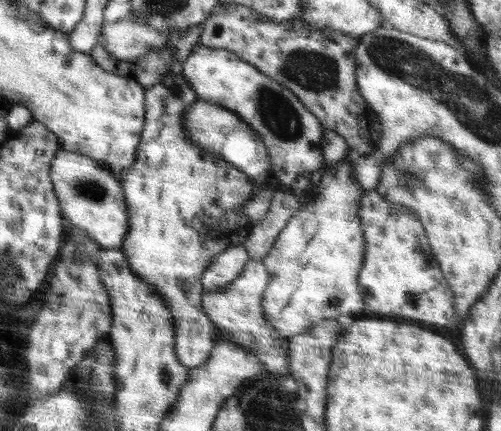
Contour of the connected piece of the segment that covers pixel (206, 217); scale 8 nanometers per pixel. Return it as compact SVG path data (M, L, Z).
M179 68L174 71L169 72L163 79L154 86L145 89L145 122L143 124L143 129L140 135L140 140L138 143L138 150L136 150L136 158L134 162L124 170L123 179L121 181L121 187L124 191L125 203L128 211L128 223L130 223L130 228L128 228L128 234L122 242L122 246L118 249L124 253L128 265L130 265L130 271L132 271L138 278L141 278L144 282L152 284L152 289L162 297L164 305L166 305L173 318L173 327L175 332L175 355L180 361L180 365L188 369L197 368L206 363L206 360L211 357L211 350L214 348L214 343L219 339L219 333L215 324L206 316L204 309L202 308L202 294L204 294L204 288L201 283L202 273L208 269L208 266L214 262L214 258L220 255L220 252L228 250L230 246L234 244L242 244L248 240L250 232L255 224L249 222L245 216L243 216L243 206L253 197L254 184L252 184L249 176L246 176L244 172L227 165L227 163L221 158L219 154L206 152L201 146L194 144L189 139L189 136L185 133L183 129L183 114L185 110L193 103L198 100L197 94L190 88L188 81L184 78Z

